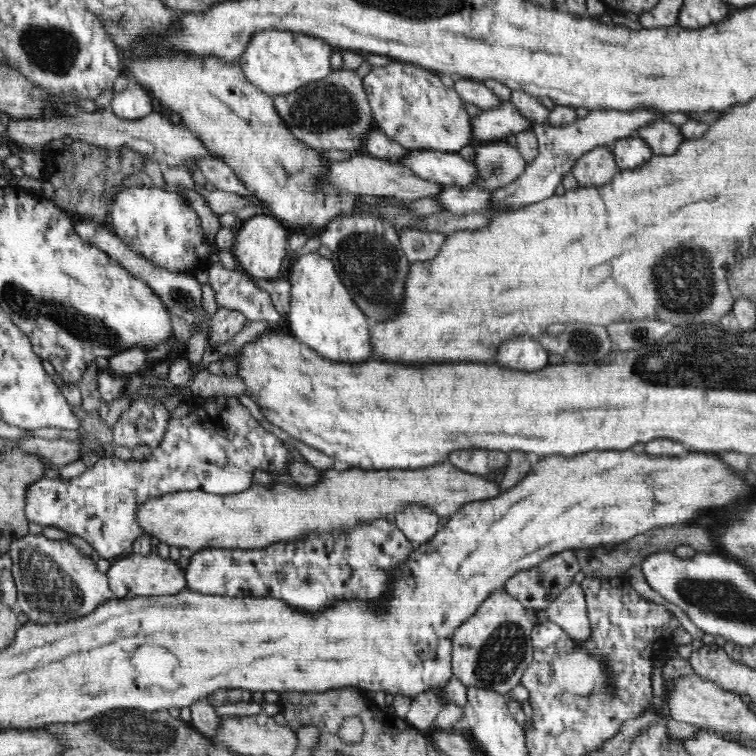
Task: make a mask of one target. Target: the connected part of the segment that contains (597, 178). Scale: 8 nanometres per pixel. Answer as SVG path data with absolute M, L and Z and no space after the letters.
M597 146L585 152L571 168L580 187L600 187L617 174L617 162L610 146Z

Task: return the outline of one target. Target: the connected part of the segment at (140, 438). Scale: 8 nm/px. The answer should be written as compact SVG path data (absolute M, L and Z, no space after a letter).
M143 395L131 401L118 420L110 428L115 445L133 447L158 446L166 434L172 418L162 400Z

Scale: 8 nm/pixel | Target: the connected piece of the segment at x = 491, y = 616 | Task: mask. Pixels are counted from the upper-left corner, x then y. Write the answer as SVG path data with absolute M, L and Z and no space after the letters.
M504 588L492 592L474 616L458 626L458 630L452 638L451 670L454 676L467 688L489 688L504 695L510 692L514 686L519 686L526 668L533 661L531 632L536 624L532 621L530 612L513 596L510 596Z

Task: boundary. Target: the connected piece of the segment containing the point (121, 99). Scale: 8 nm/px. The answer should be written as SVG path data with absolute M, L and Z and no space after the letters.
M130 80L122 92L116 92L108 107L118 118L125 120L139 120L145 118L157 109L154 99L145 89Z

